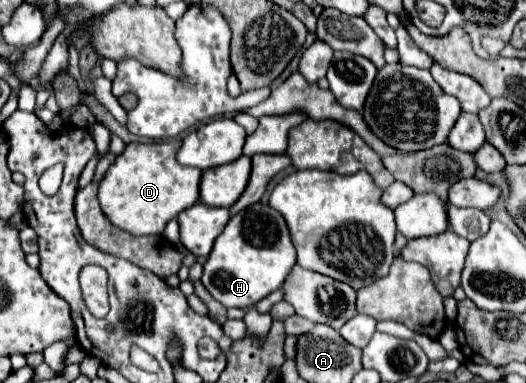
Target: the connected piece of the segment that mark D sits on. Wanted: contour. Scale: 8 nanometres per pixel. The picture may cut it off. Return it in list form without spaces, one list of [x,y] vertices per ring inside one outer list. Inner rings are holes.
[[[181,140],[131,142],[115,158],[97,192],[101,210],[115,228],[135,236],[163,234],[169,220],[199,200],[201,170],[181,166],[175,160],[179,146]]]

